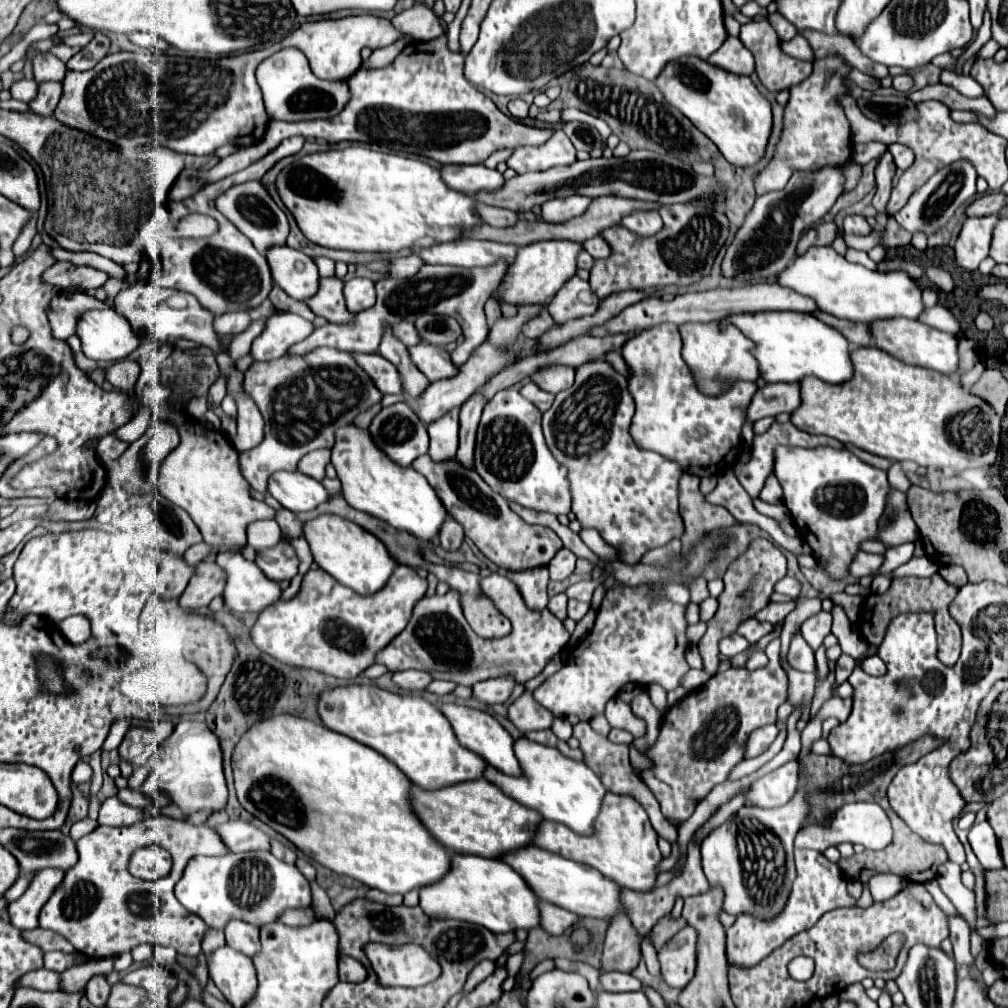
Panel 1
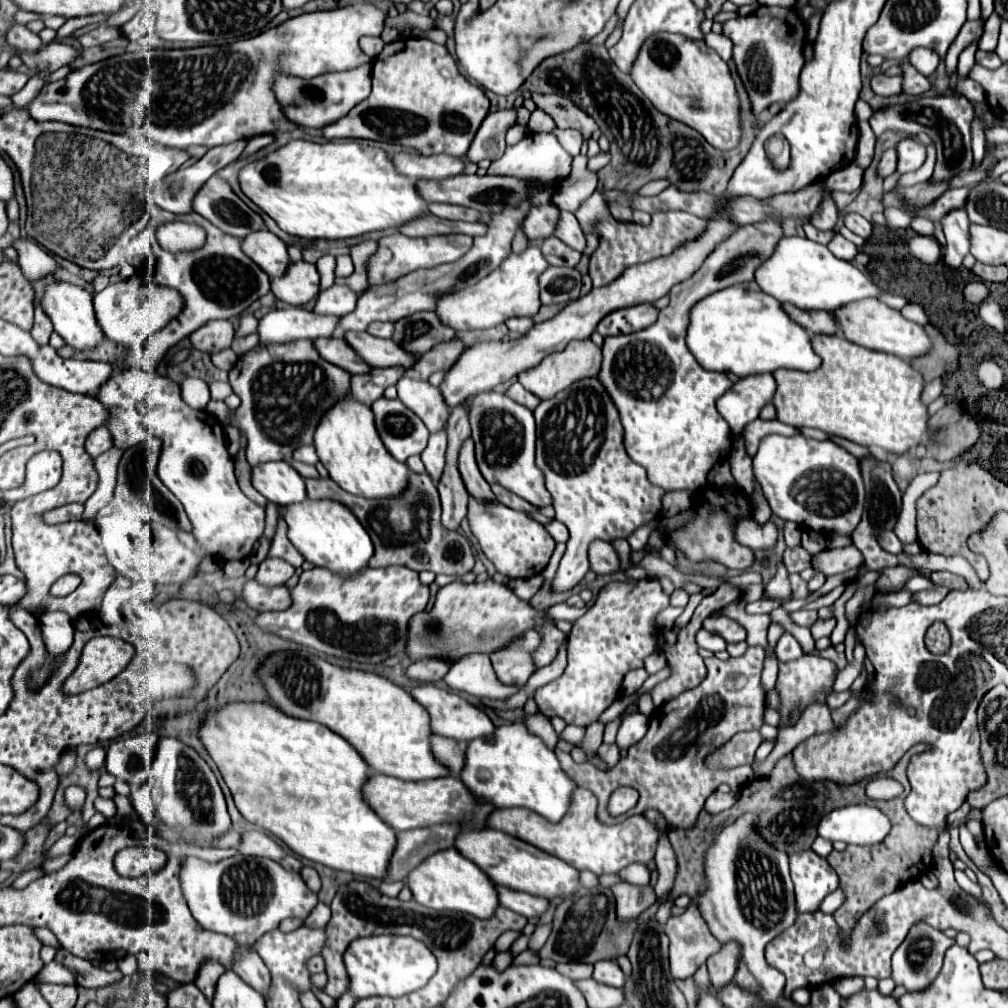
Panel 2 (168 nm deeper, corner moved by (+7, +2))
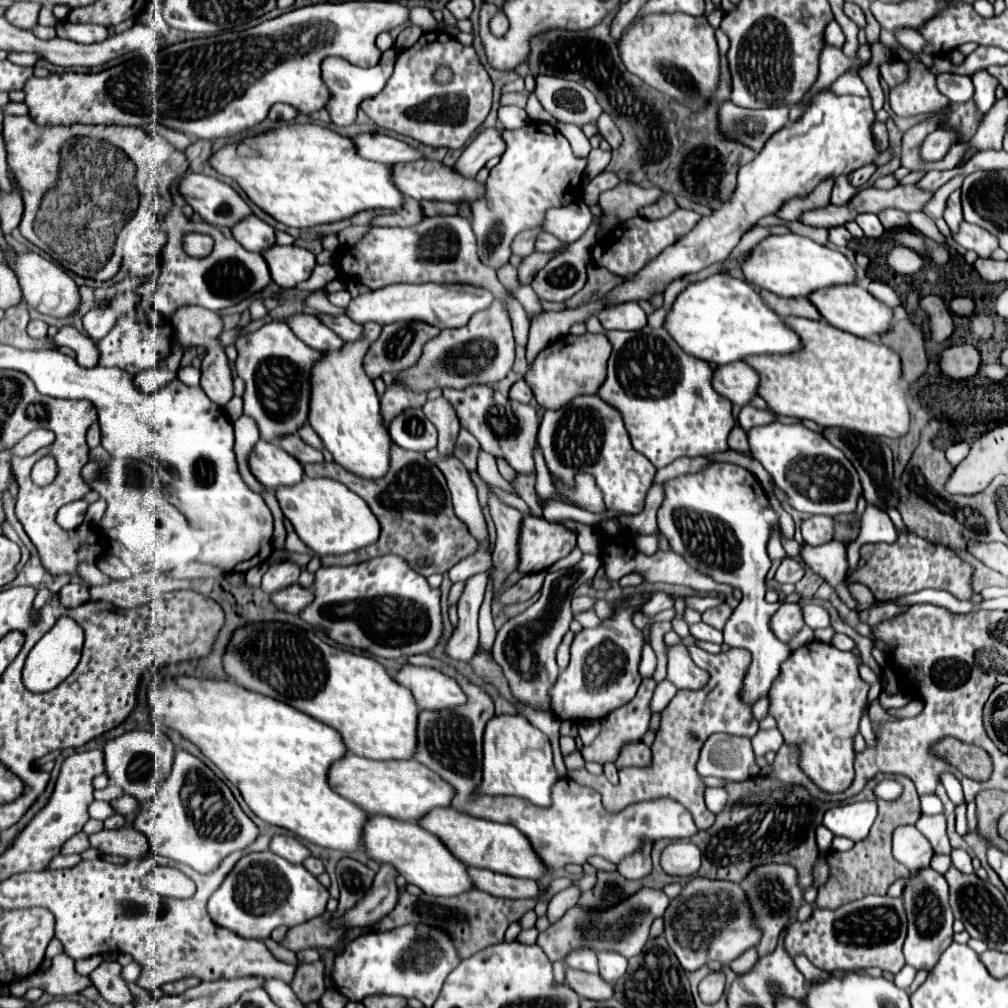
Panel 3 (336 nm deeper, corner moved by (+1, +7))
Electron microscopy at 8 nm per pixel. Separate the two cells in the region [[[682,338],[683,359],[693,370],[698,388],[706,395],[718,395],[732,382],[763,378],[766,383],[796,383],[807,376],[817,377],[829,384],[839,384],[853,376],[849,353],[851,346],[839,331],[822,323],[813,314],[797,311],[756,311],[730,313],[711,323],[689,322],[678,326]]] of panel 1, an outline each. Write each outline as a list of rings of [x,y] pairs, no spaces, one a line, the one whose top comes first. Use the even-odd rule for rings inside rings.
[[[797,311],[730,313],[718,322],[720,328],[737,327],[752,341],[752,354],[757,360],[760,378],[766,383],[796,383],[812,376],[829,384],[839,384],[853,376],[849,342],[813,314]]]
[[[718,321],[711,323],[689,322],[678,326],[682,338],[683,359],[693,370],[698,388],[706,395],[718,395],[732,382],[751,381],[760,378],[757,360],[752,354],[754,344],[737,327],[720,328]]]

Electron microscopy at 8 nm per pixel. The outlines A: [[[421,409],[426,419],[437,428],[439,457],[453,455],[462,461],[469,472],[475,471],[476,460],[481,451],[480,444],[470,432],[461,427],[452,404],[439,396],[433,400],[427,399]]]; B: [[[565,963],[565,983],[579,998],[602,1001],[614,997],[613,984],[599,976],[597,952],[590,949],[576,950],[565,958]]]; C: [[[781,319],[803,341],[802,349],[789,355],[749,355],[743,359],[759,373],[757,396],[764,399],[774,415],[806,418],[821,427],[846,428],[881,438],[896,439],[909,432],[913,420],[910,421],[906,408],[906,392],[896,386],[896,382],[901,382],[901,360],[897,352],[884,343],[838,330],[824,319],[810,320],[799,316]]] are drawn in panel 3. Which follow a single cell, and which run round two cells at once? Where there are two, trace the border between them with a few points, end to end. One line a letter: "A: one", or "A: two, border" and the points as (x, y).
A: two, border (461, 427), (452, 449), (453, 454)
B: two, border (567, 967), (583, 970), (598, 973)
C: one

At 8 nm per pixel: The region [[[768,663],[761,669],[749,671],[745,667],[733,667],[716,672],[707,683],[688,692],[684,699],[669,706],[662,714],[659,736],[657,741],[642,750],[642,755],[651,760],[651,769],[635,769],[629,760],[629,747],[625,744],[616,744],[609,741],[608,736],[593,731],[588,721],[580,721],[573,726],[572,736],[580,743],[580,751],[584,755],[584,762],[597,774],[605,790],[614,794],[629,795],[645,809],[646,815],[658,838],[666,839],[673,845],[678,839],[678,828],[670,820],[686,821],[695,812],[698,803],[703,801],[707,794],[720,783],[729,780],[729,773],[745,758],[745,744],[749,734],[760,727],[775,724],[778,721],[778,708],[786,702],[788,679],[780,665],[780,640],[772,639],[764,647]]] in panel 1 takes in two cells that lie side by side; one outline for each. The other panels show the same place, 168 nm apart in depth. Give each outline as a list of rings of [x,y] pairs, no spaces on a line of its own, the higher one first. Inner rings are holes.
[[[772,639],[764,647],[768,663],[761,669],[749,671],[733,667],[716,672],[707,683],[688,692],[684,699],[669,706],[662,714],[657,741],[642,750],[651,760],[651,769],[635,769],[660,804],[668,820],[686,821],[698,803],[720,783],[729,780],[729,773],[745,758],[749,734],[760,727],[778,721],[778,708],[786,702],[788,679],[780,665],[780,640]]]
[[[580,721],[573,726],[572,736],[580,743],[580,751],[584,755],[584,762],[597,774],[605,790],[614,794],[629,795],[634,797],[637,802],[645,809],[646,815],[653,829],[657,832],[658,838],[666,839],[673,845],[678,839],[678,828],[674,827],[670,820],[666,819],[661,812],[660,804],[651,793],[650,789],[639,780],[639,776],[634,773],[629,760],[629,747],[625,744],[616,744],[609,741],[608,736],[597,734],[593,731],[588,721]]]

